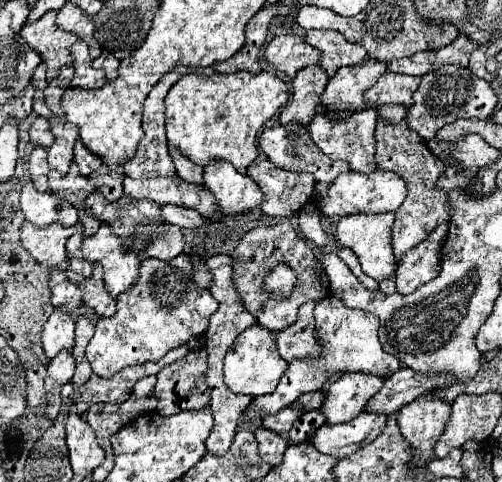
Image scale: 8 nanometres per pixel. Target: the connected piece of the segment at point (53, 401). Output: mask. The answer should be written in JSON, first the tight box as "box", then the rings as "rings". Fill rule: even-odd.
{"box":[45,350,75,418],"rings":[[[61,350],[49,366],[47,366],[47,376],[45,376],[45,392],[47,392],[47,414],[49,418],[57,418],[59,406],[61,406],[61,386],[71,380],[75,372],[75,358],[71,350]]]}

